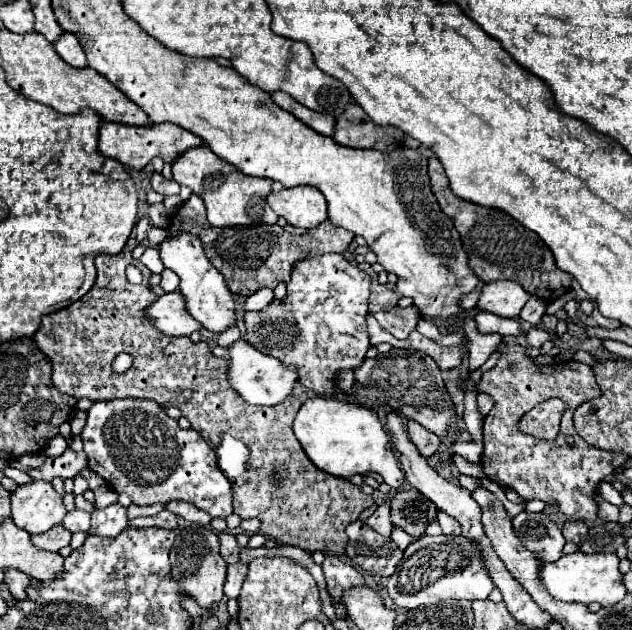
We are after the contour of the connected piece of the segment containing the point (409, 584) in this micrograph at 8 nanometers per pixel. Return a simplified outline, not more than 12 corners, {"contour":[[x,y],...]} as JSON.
{"contour":[[423,536],[387,592],[399,608],[485,600],[495,588],[479,546]]}

